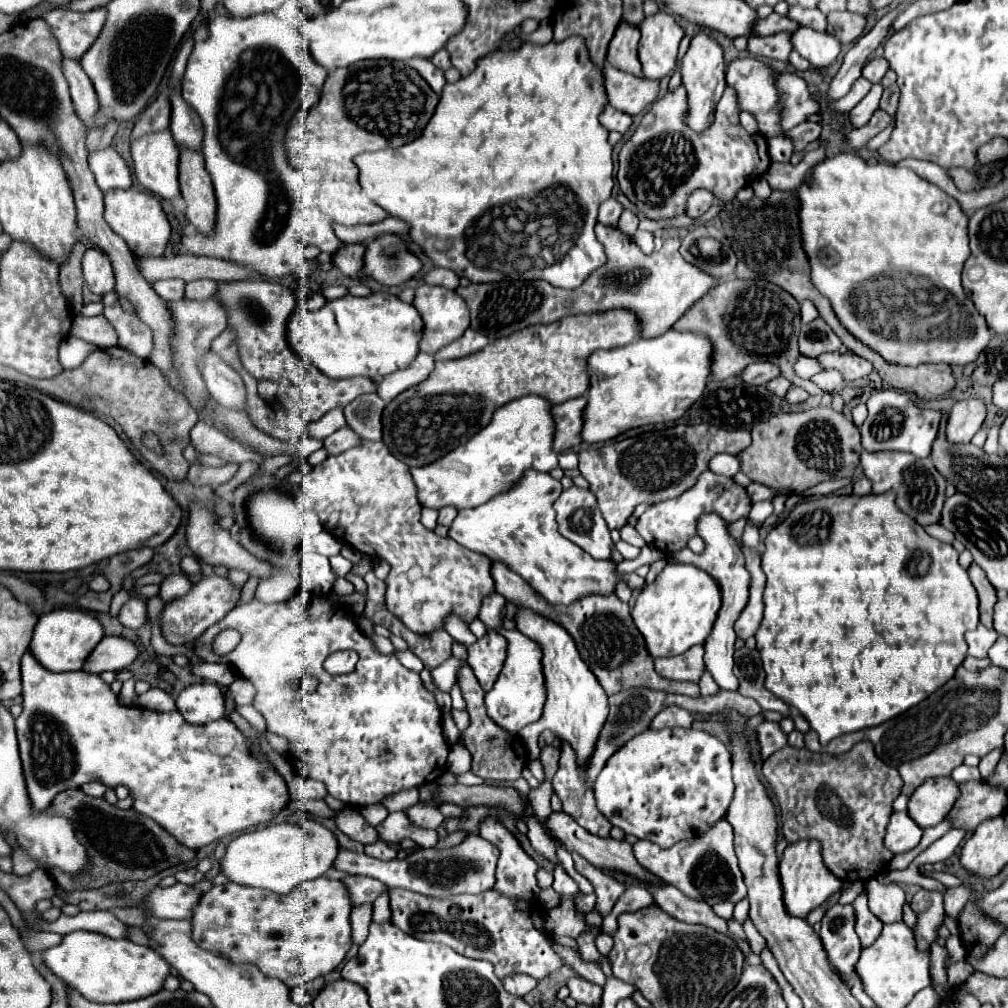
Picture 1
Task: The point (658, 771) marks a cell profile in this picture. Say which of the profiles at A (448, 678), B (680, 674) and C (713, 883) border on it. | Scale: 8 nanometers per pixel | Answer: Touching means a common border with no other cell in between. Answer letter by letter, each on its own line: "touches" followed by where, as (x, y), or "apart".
A: apart
B: apart
C: touches (681, 840)

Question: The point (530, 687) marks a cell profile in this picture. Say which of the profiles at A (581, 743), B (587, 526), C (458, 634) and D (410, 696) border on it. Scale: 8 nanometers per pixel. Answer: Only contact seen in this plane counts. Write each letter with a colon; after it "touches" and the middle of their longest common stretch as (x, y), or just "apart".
A: touches (542, 674)
B: apart
C: apart
D: apart

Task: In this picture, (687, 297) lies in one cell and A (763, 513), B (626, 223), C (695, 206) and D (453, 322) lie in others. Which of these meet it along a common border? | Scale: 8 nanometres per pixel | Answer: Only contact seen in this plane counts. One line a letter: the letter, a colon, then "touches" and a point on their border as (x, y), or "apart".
A: apart
B: touches (623, 233)
C: apart
D: touches (466, 306)

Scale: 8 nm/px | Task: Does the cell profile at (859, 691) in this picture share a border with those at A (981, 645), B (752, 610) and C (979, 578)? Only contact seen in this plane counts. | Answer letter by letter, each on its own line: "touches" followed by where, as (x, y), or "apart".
A: touches (965, 638)
B: touches (763, 593)
C: touches (977, 595)

